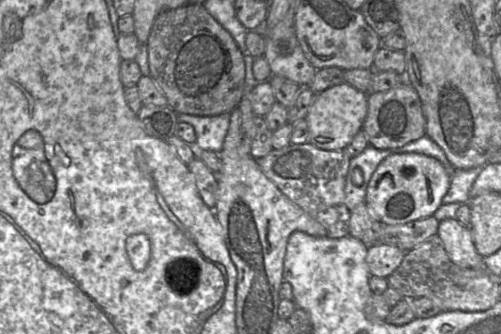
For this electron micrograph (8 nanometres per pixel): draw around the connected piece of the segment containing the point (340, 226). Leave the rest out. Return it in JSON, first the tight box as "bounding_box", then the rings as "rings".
{"bounding_box":[256,142,351,239],"rings":[[[309,142],[290,143],[256,159],[264,175],[293,203],[318,221],[325,228],[326,237],[334,239],[349,235],[351,210],[345,204],[344,188],[350,160],[345,149],[322,150]]]}

